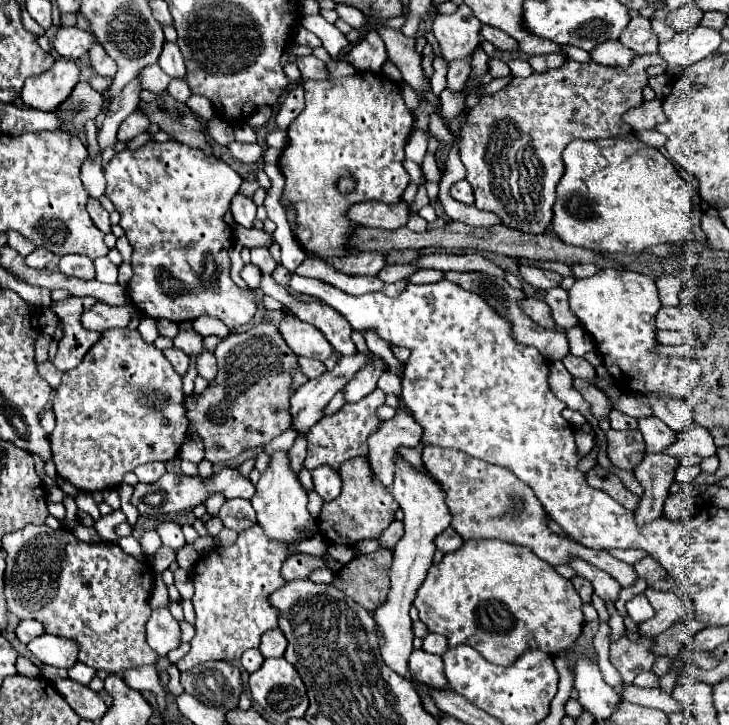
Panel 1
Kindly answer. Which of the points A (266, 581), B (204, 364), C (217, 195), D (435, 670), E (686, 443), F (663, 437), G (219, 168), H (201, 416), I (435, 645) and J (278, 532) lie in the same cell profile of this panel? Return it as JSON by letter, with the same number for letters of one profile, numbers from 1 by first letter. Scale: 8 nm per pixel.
{"A":1,"B":2,"C":3,"D":4,"E":5,"F":6,"G":3,"H":7,"I":8,"J":9}

